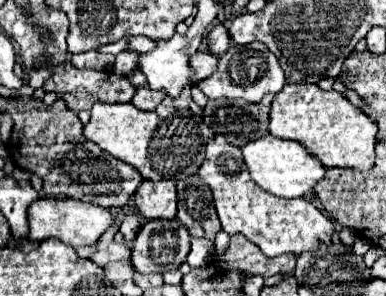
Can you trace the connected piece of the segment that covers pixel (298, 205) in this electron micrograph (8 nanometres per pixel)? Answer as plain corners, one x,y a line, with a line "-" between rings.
216,136
206,144
206,156
198,170
202,180
210,186
214,196
214,208
218,212
222,230
228,234
244,234
254,242
266,256
280,256
286,252
302,254
306,250
316,250
320,242
330,244
334,224
324,216
312,202
304,198
278,198
270,192
264,192
246,170
242,150
234,144
228,144
226,138

